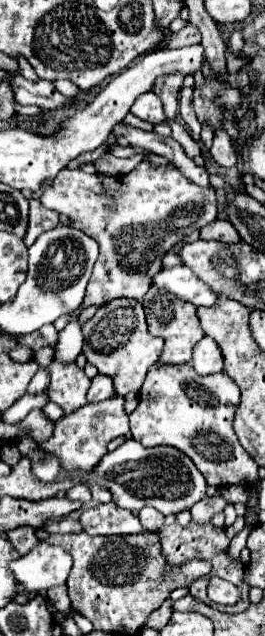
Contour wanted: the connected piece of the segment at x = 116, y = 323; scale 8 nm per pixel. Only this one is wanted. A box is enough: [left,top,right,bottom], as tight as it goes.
[82,298,164,396]

